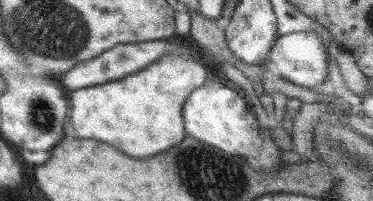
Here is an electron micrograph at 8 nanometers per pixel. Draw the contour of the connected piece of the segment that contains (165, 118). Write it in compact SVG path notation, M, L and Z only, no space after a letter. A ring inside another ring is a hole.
M166 53L140 72L116 82L76 89L70 93L71 119L77 138L107 142L139 159L161 154L187 137L184 104L191 92L207 84L207 69L183 54Z

